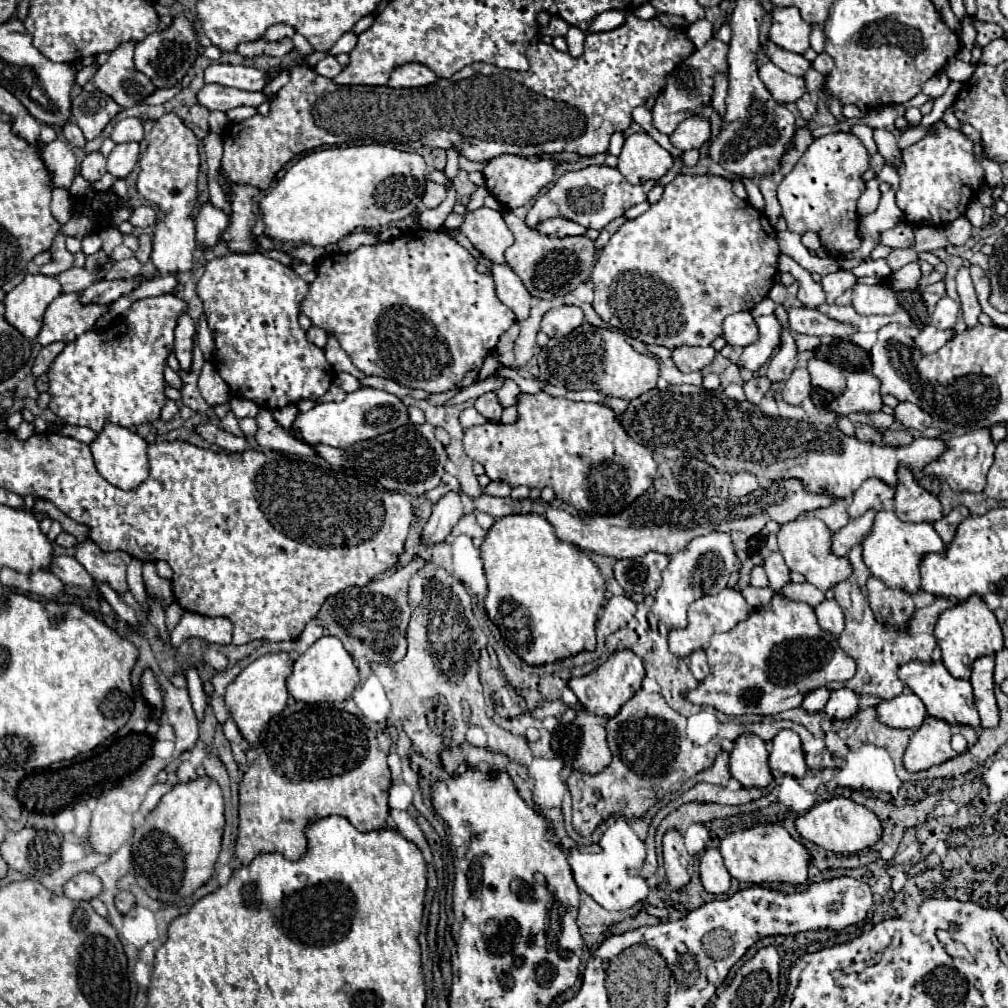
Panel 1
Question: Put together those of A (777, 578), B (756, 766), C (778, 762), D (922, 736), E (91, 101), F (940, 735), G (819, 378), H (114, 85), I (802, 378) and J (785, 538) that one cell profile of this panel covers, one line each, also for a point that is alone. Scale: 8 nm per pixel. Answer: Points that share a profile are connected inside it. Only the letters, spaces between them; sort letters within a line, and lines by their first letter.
A
B
C
D F
E
G
H
I
J

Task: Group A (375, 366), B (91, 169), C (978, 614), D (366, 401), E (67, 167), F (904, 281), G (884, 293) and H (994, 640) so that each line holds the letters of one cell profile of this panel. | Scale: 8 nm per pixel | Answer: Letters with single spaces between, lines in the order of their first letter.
A
B
C H
D
E
F
G

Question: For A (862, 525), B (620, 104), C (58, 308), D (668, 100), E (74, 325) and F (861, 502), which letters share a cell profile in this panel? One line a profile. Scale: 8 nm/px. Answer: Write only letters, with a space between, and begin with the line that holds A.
A
B
C E
D
F

